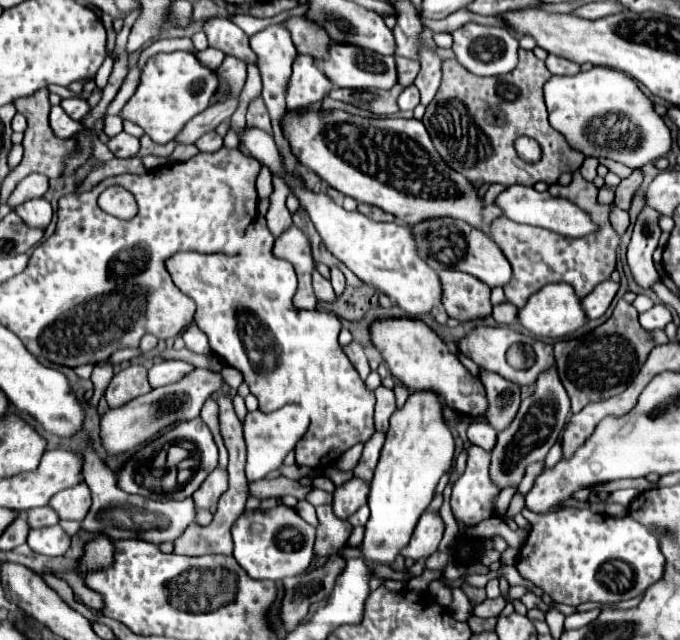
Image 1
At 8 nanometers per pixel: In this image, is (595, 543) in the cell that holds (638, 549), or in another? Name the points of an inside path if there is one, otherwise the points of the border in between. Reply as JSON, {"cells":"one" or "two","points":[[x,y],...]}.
{"cells":"one","points":[[638,550]]}

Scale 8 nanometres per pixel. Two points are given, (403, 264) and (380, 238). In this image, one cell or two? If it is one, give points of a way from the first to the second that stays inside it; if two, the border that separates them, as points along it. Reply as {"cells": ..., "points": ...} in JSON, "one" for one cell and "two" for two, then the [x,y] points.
{"cells":"one","points":[[392,253]]}

